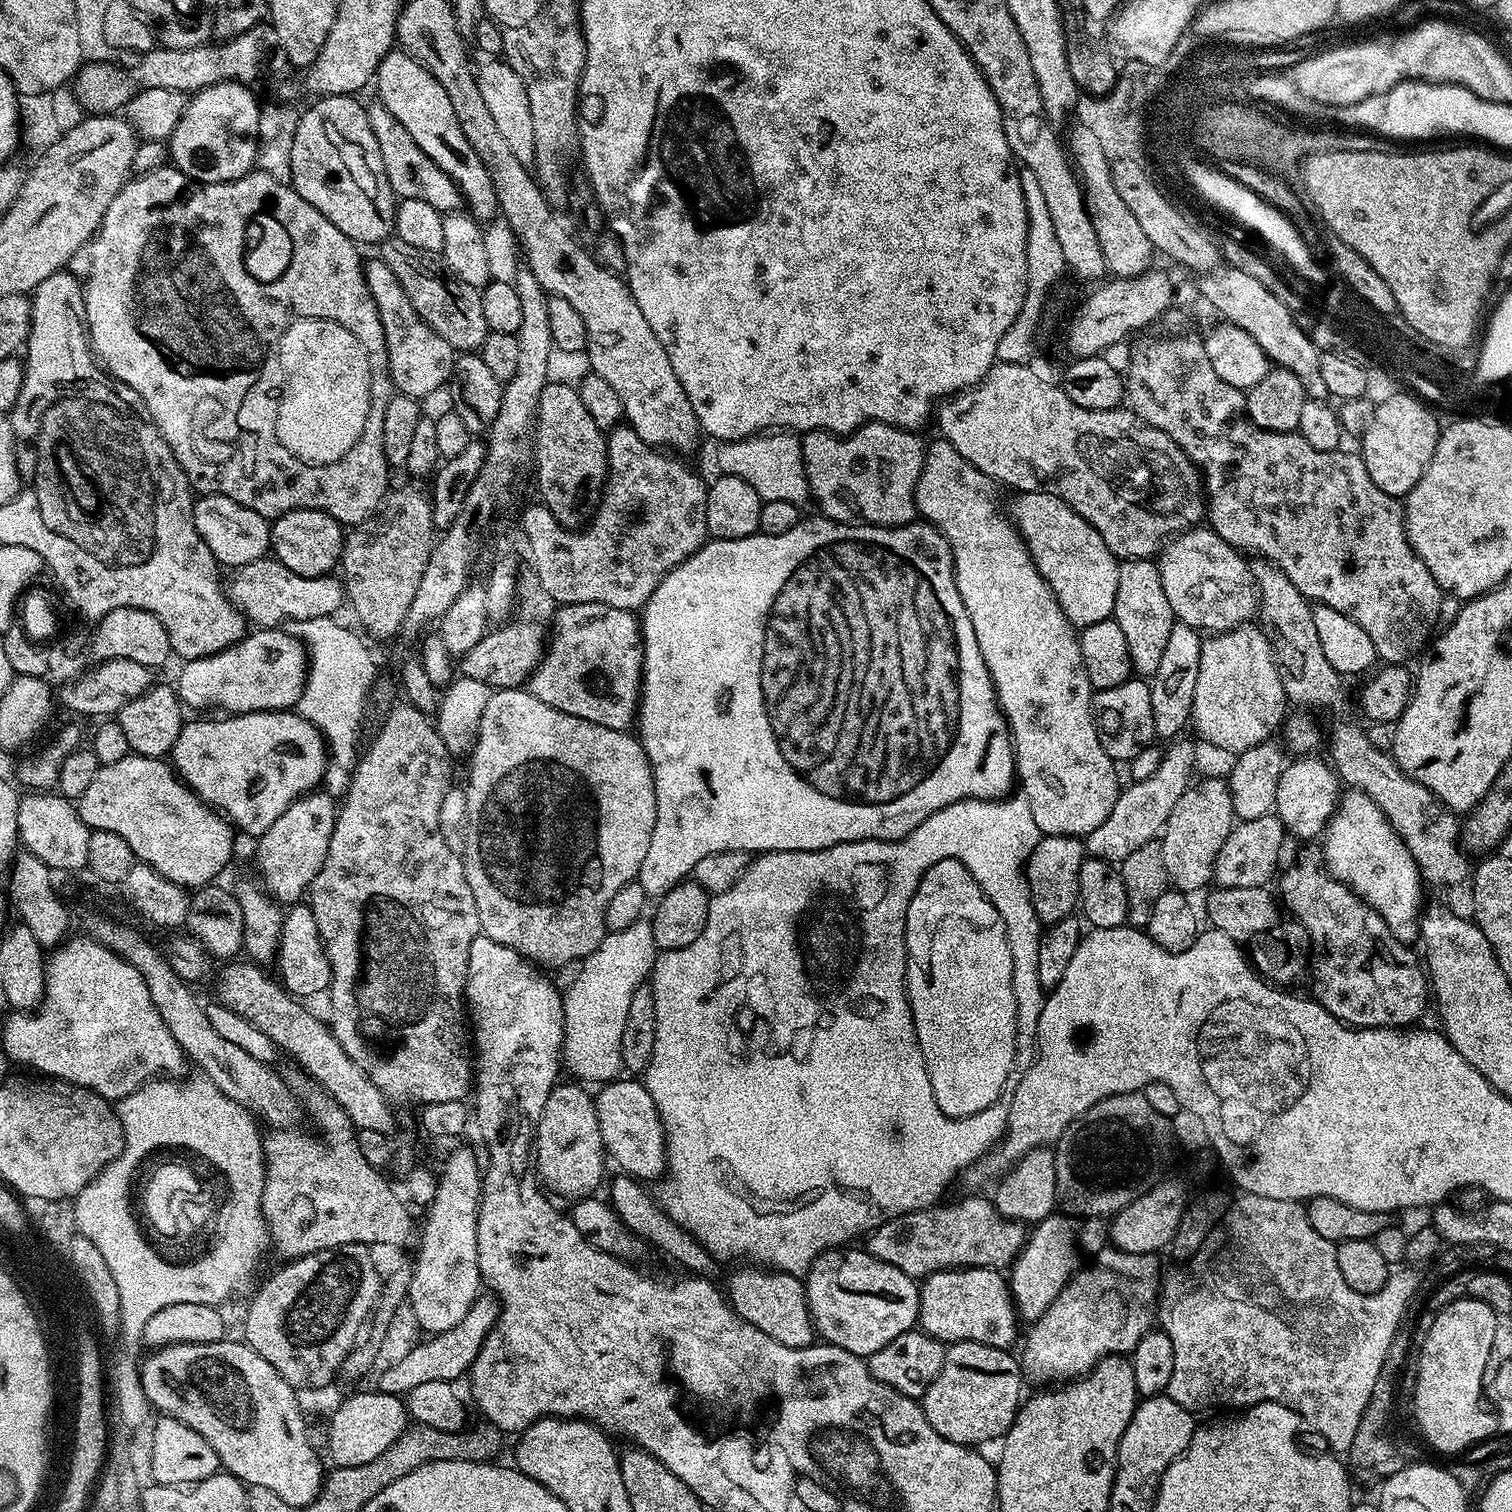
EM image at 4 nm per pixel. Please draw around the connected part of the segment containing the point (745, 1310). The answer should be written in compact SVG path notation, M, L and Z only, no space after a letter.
M763 1266L736 1268L728 1276L726 1299L743 1320L750 1322L762 1334L782 1342L782 1346L808 1348L817 1343L816 1325L812 1323L812 1311L808 1308L808 1289L805 1281L785 1272L769 1270Z

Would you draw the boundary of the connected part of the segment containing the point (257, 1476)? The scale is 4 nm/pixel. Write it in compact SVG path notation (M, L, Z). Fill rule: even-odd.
M225 1338L218 1342L202 1342L201 1344L167 1344L165 1348L155 1349L151 1353L153 1356L146 1357L139 1365L141 1388L157 1413L173 1416L178 1422L190 1426L190 1430L202 1434L202 1438L206 1438L206 1442L210 1442L210 1446L214 1446L214 1454L218 1454L223 1471L237 1476L245 1485L253 1488L265 1488L278 1494L278 1498L282 1498L282 1502L290 1502L292 1506L302 1506L314 1502L314 1498L319 1494L323 1485L326 1468L320 1465L320 1460L316 1457L319 1456L317 1449L312 1448L308 1441L308 1424L306 1415L296 1400L297 1389L288 1384L286 1378L282 1378L278 1374L278 1370L274 1370L274 1366L270 1366L270 1362L266 1362L266 1358L262 1358L262 1354L258 1354L250 1345L239 1339L236 1340Z

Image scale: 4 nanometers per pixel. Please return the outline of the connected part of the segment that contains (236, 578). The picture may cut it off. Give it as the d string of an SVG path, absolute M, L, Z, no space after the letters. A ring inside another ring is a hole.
M275 558L255 560L244 564L239 570L231 573L232 581L227 581L226 588L231 599L235 601L241 612L253 625L260 628L274 628L280 620L299 622L310 618L332 616L346 604L346 589L335 575L306 578L302 574L294 574L294 570L286 570L282 562Z

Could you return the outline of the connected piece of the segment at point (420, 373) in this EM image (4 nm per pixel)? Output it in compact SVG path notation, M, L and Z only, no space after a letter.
M379 258L369 259L364 277L382 318L388 347L388 375L395 391L402 396L417 398L434 395L443 384L445 387L451 381L454 349L448 345L446 338L434 334L432 327L414 310L410 298L406 298L406 290L402 290L402 282L394 278L394 270L390 270L388 264Z

